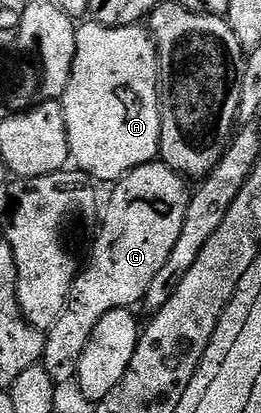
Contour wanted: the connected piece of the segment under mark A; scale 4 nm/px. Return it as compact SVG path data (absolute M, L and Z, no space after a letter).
M85 23L77 25L77 51L71 83L67 83L67 91L60 99L67 119L69 156L72 164L94 182L116 183L135 171L135 167L143 167L158 160L161 152L161 91L157 43L140 24L123 27L83 24Z

